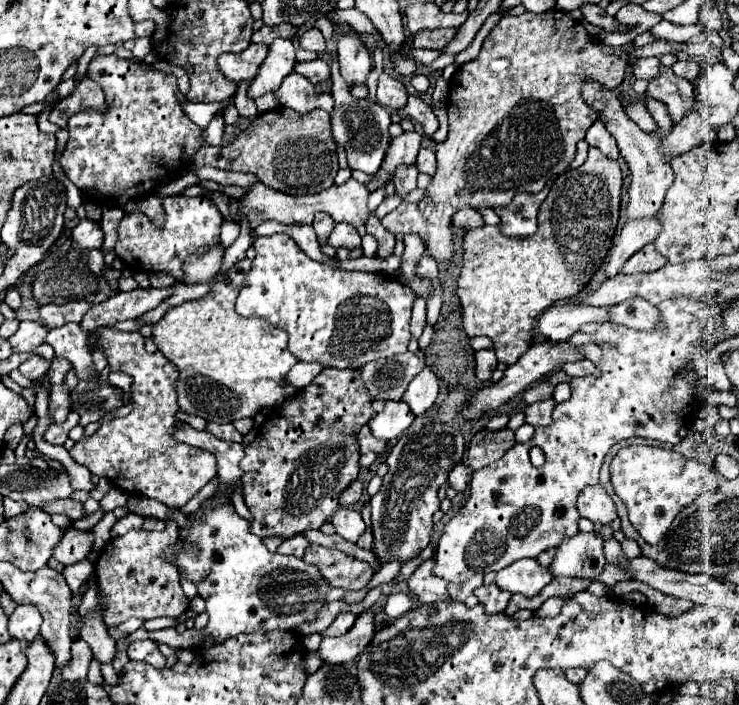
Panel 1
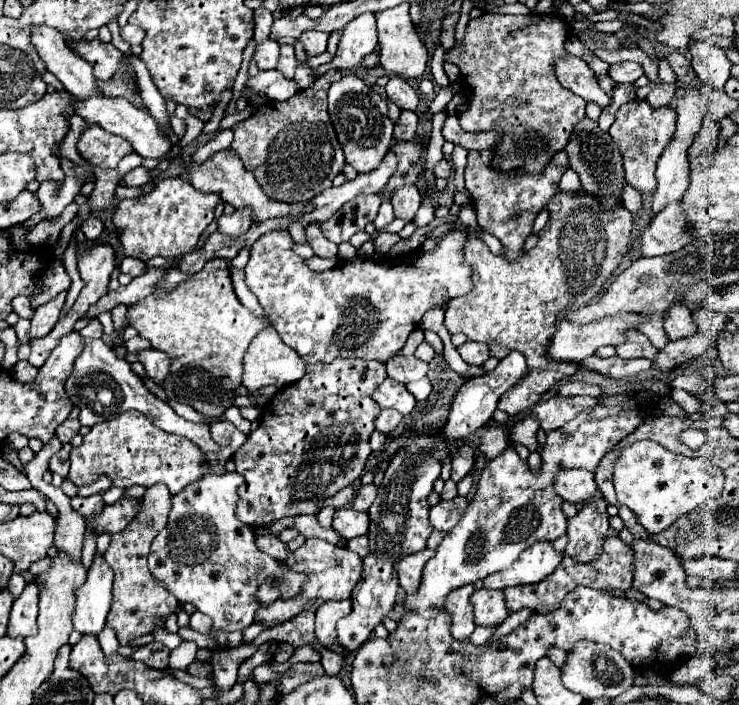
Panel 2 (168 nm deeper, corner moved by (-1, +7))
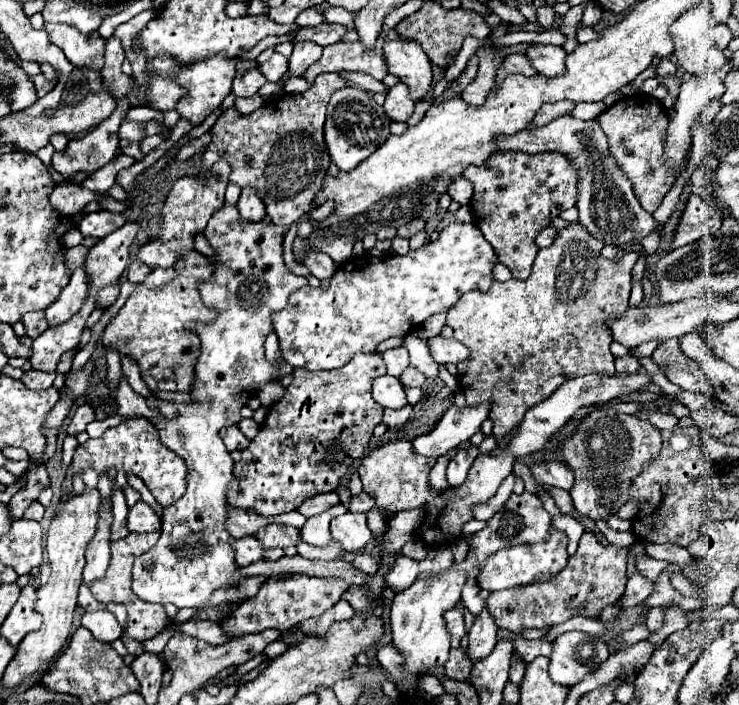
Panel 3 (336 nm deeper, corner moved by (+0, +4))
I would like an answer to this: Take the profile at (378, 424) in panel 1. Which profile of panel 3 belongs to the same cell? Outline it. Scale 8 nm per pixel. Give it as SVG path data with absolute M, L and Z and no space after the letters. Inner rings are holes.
M389 374L373 380L373 400L383 408L401 408L409 404L405 398L405 388Z

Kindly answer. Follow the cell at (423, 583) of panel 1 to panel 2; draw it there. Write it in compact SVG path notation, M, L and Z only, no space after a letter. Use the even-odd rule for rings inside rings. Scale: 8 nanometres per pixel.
M422 549L418 553L412 553L412 555L406 555L400 563L398 563L398 581L400 581L400 587L406 591L406 593L414 593L420 585L420 577L422 577L422 569L426 565L426 561L434 555L432 549Z

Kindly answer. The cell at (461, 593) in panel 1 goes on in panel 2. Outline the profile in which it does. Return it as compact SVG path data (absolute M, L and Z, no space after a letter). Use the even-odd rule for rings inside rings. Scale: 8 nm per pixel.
M460 587L454 589L448 599L444 609L450 611L452 617L452 637L454 639L468 639L474 631L474 621L472 621L472 603L470 595L474 593L474 587Z

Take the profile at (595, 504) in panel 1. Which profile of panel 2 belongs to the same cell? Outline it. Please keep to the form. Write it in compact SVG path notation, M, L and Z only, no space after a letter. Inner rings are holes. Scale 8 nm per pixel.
M570 469L570 471L560 471L554 479L554 491L558 495L574 505L582 505L590 501L596 495L596 481L594 473L586 469Z

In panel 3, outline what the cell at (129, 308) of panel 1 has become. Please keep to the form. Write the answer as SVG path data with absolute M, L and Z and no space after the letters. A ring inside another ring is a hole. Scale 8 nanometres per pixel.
M249 188L241 192L237 210L239 210L241 220L245 222L261 222L265 218L265 206L261 206L261 198L257 198L257 194L253 194L253 190Z

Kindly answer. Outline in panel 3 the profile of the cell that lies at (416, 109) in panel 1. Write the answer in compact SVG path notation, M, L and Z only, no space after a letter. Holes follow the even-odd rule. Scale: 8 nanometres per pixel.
M573 116L557 118L553 124L537 128L537 130L521 130L513 136L495 134L493 142L497 144L499 152L561 152L569 158L573 168L577 170L577 208L579 208L579 222L599 240L605 244L631 244L633 240L645 238L657 224L649 212L645 212L639 200L633 194L631 182L617 166L615 158L609 154L607 136L603 134L597 120L577 120Z

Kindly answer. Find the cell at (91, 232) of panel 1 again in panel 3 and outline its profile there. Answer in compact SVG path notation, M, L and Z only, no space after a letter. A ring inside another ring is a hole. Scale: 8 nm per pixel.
M99 210L93 214L87 214L81 222L79 222L79 230L83 236L91 236L91 238L105 238L107 234L111 234L113 230L121 228L125 224L125 216L123 214L113 214L107 210Z

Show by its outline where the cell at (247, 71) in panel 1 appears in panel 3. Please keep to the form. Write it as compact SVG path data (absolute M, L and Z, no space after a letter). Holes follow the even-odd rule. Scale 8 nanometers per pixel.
M275 52L267 62L259 64L259 70L263 72L263 76L265 76L269 82L277 82L277 80L287 72L287 58Z

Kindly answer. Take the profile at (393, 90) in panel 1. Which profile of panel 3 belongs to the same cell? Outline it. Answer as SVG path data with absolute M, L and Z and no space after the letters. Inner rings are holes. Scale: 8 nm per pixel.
M399 82L397 86L393 86L387 92L387 98L385 98L383 108L385 108L385 112L387 112L387 116L391 120L397 120L397 122L409 120L409 116L415 110L415 102L409 96L409 88L403 82Z

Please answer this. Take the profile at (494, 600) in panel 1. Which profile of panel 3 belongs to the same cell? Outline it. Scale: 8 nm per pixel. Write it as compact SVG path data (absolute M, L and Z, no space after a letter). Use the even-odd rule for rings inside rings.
M483 608L475 620L473 620L473 626L469 628L469 658L477 660L477 658L485 658L487 654L491 654L493 646L497 644L497 624L493 620L493 616L489 614L487 608Z

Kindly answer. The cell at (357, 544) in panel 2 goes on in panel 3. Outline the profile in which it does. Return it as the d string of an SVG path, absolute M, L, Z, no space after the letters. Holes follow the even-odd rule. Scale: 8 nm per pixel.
M357 550L353 566L365 574L373 574L373 570L377 570L377 560L373 556L369 556L365 550Z

